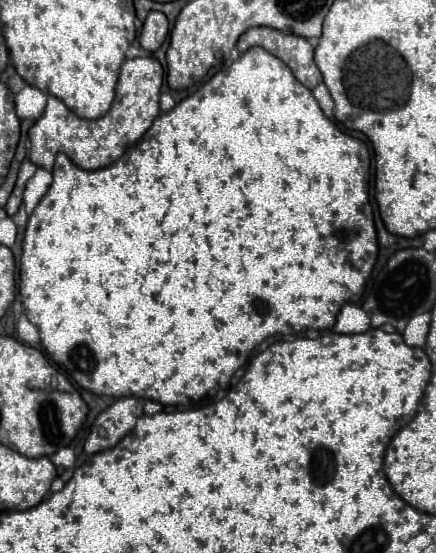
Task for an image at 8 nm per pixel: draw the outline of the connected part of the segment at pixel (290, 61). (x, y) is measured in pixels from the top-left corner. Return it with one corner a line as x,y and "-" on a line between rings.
253,27
239,37
237,49
239,53
245,53
255,45
279,57
307,89
315,89
323,81
321,71
313,61
313,47
305,37
283,33
271,27

